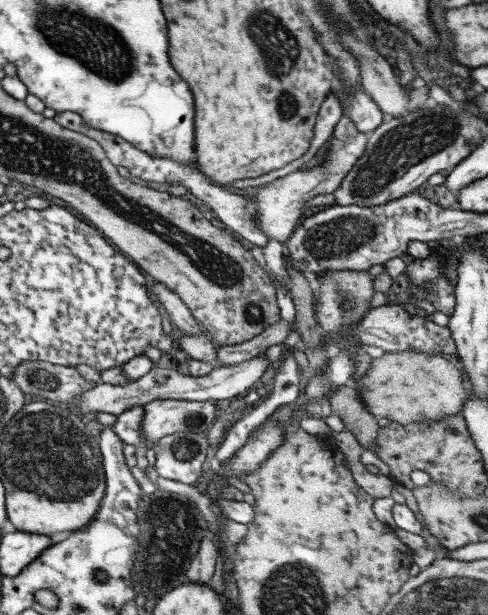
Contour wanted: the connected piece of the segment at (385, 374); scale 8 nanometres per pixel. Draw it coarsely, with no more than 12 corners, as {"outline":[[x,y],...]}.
{"outline":[[384,352],[354,388],[381,422],[461,414],[445,355]]}

